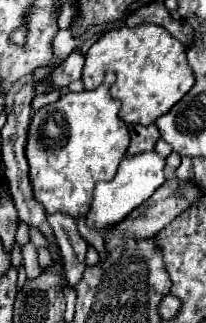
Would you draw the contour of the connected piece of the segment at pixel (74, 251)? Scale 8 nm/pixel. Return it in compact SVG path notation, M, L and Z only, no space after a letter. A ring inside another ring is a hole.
M52 213L52 215L48 215L48 223L50 223L56 243L64 255L64 269L66 269L68 285L74 287L86 269L84 255L86 255L88 243L80 237L74 217L70 217L66 213Z

